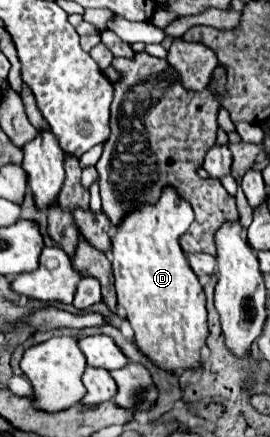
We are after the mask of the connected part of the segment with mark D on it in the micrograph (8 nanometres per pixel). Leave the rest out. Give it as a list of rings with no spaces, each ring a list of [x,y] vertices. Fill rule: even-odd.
[[[165,188],[157,204],[145,204],[145,208],[129,212],[129,216],[113,228],[111,236],[111,264],[119,306],[131,322],[135,344],[157,366],[169,372],[199,368],[199,350],[209,332],[203,286],[179,246],[179,238],[191,224],[193,210],[189,202],[181,200],[175,188]]]

